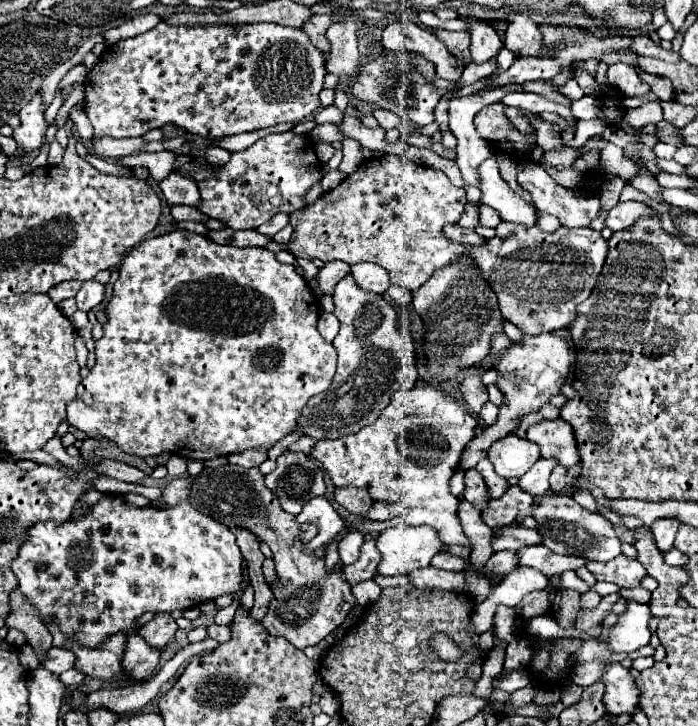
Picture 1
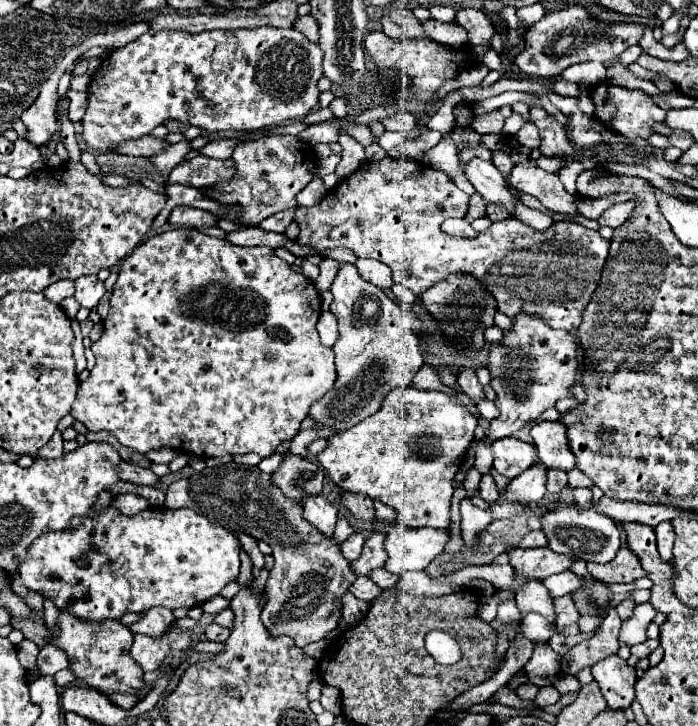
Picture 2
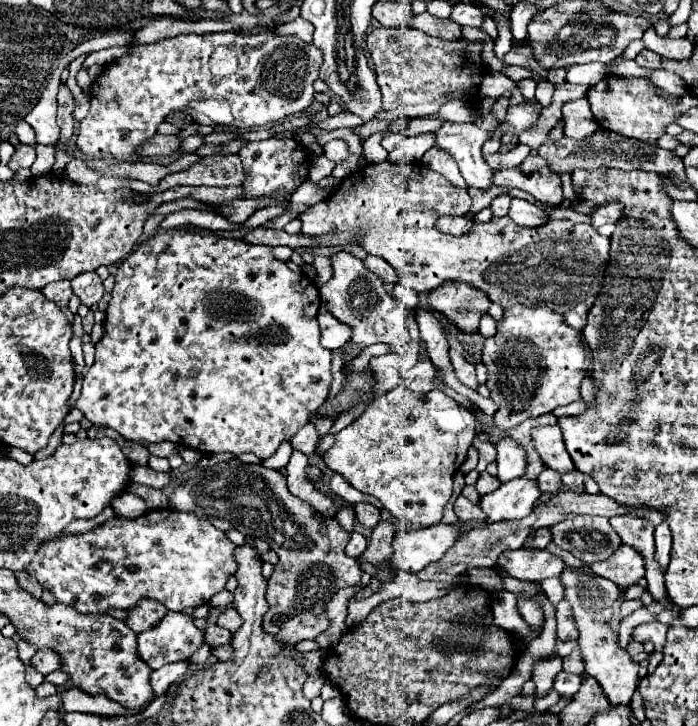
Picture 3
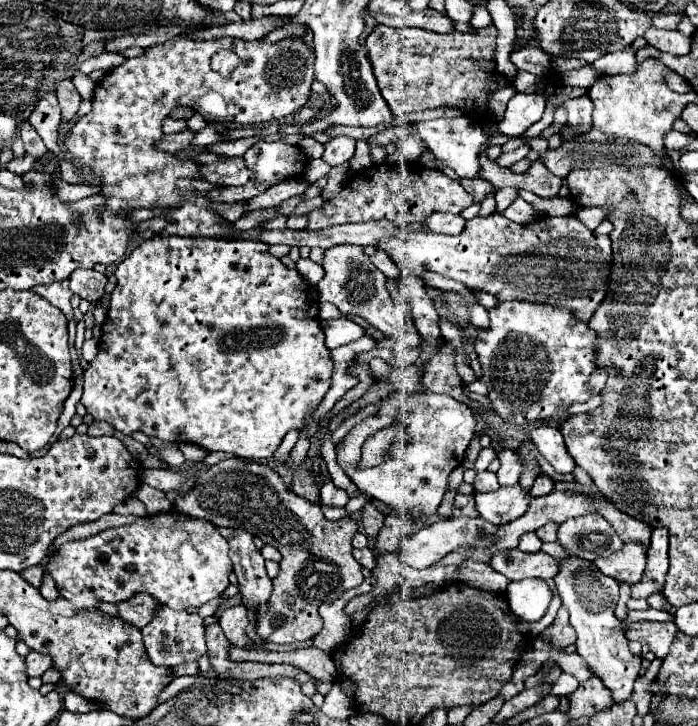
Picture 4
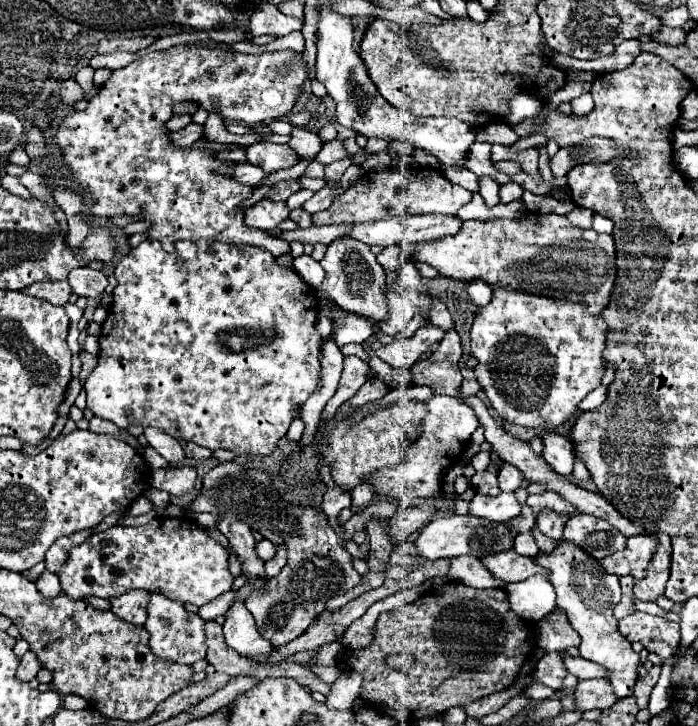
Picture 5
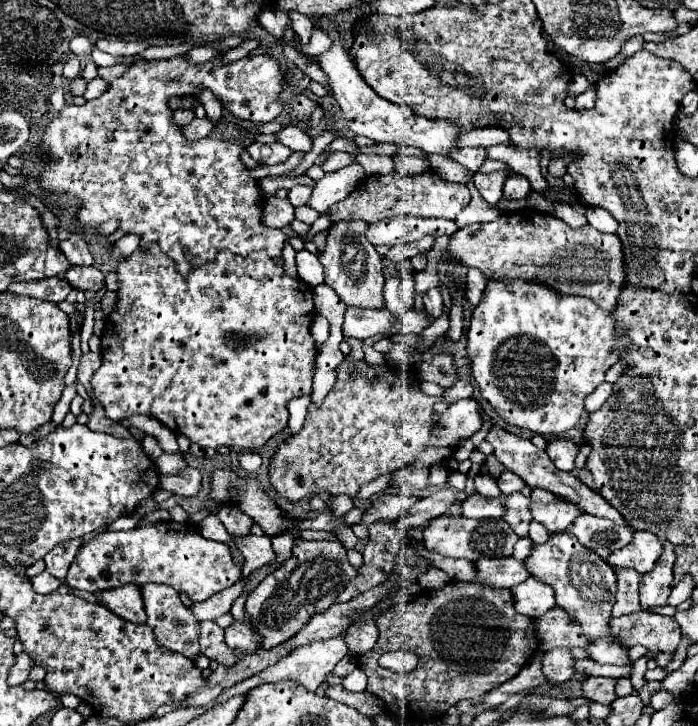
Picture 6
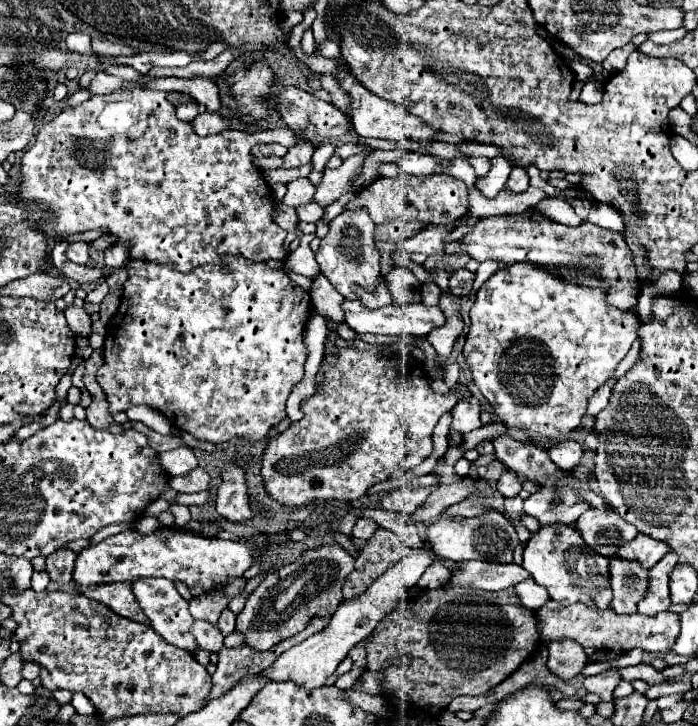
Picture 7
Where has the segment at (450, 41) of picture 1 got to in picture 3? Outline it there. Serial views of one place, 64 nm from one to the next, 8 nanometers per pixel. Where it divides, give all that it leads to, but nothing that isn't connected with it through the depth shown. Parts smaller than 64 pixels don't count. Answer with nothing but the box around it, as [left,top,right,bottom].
[412,12,460,40]

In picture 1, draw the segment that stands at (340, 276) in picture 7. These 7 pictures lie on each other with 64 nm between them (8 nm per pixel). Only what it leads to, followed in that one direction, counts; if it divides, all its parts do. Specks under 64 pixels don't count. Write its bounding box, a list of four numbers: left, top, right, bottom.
[298,272,418,440]

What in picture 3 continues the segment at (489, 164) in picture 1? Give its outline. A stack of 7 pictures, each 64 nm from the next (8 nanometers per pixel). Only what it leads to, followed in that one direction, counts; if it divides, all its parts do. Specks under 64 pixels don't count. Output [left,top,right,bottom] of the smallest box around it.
[434,122,492,188]

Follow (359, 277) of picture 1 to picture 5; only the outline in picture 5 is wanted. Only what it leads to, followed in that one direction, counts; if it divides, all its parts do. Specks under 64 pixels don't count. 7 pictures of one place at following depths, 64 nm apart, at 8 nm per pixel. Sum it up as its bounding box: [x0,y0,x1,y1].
[376,244,414,272]

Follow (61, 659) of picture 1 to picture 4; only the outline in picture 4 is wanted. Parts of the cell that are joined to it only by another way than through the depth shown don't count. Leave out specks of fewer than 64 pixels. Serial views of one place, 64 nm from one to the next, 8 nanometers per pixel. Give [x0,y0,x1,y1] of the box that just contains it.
[26,652,52,676]

